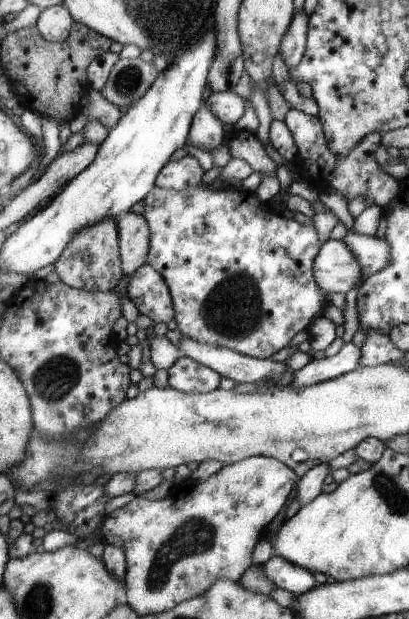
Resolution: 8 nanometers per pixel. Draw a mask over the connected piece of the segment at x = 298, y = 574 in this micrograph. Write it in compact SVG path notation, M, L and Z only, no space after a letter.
M274 554L268 561L258 565L261 565L264 573L276 588L292 592L295 596L317 587L310 570L294 565Z

